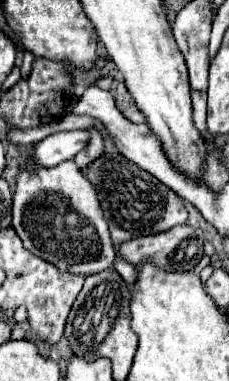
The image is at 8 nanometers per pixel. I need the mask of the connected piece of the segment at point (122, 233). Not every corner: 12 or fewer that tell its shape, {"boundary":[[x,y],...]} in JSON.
{"boundary":[[121,154],[87,170],[113,244],[187,224],[171,188]]}

